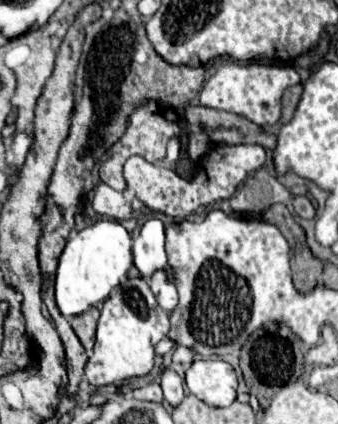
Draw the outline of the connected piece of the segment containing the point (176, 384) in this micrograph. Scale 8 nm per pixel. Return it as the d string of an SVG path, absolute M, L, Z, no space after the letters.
M165 370L163 376L161 376L161 388L163 388L163 394L165 394L165 400L171 408L177 408L183 400L183 380L171 372L171 370Z

